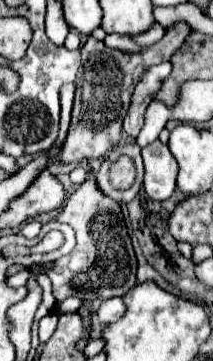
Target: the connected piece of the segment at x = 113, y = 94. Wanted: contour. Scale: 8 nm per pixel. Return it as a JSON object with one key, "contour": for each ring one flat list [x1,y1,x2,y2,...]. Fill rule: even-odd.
{"contour":[[176,25,174,29,168,29,164,39,156,45,152,45,150,49,138,53,138,55,126,55,122,51,110,49,106,47,102,41,96,41,94,37,88,37,88,41,82,47,82,65,76,77,76,97,74,97,74,109,72,109,72,121,70,121,70,129,68,135,60,147,58,155,50,155,50,153,42,153,41,156,35,158,22,168,30,173,39,173,43,171,48,161,54,163,84,163,90,159,100,159,106,155,106,151,110,151,122,135,122,121,126,117,128,105,130,105,130,97,132,91,138,83,138,79,144,75,144,71,150,65,158,65,164,61,170,61,170,57,184,45,186,37,190,35,190,27,188,25],[148,55,152,55,154,61,148,61]]}

